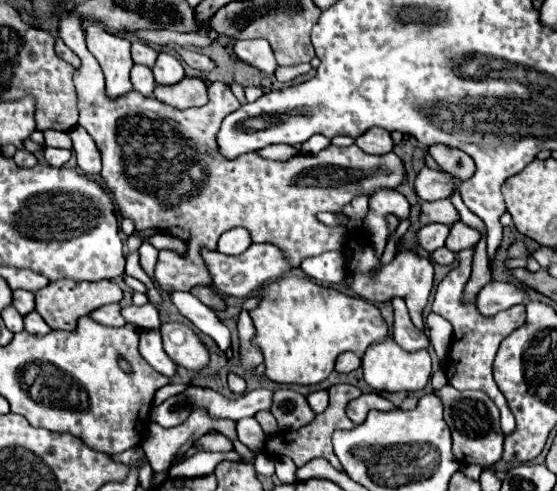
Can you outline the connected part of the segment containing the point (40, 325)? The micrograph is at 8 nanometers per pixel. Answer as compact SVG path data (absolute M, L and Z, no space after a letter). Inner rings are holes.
M32 311L32 313L28 313L28 315L24 317L24 327L26 327L26 331L32 333L32 335L46 335L46 333L50 331L50 327L46 325L46 321L40 317L38 311Z

